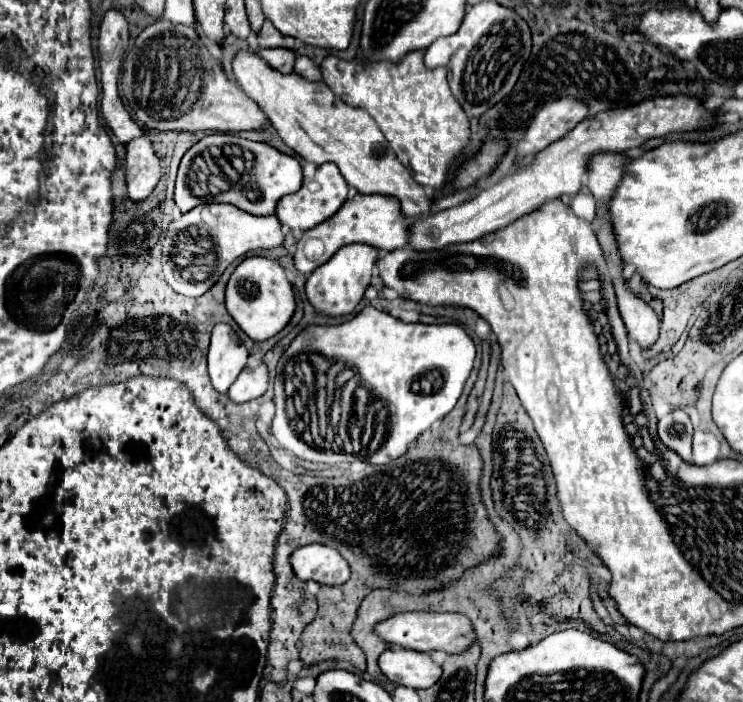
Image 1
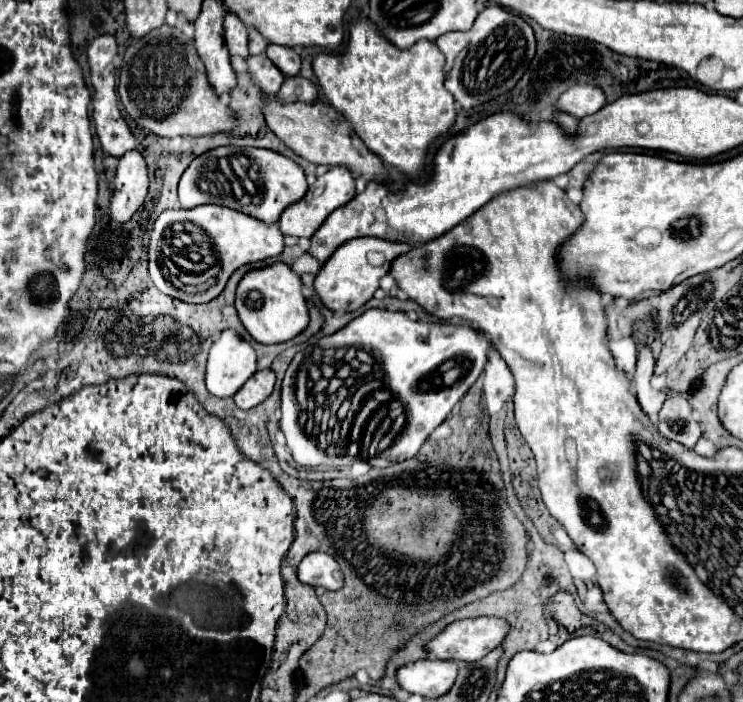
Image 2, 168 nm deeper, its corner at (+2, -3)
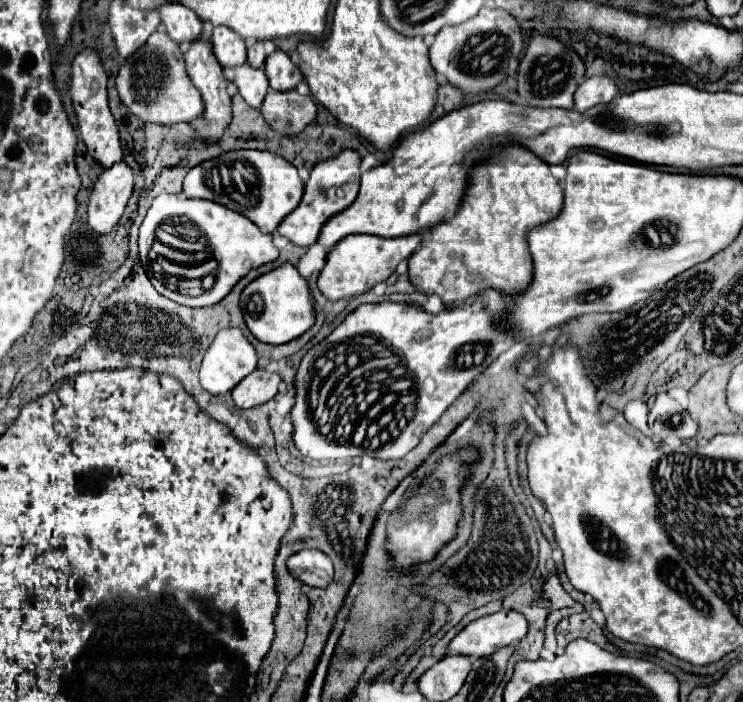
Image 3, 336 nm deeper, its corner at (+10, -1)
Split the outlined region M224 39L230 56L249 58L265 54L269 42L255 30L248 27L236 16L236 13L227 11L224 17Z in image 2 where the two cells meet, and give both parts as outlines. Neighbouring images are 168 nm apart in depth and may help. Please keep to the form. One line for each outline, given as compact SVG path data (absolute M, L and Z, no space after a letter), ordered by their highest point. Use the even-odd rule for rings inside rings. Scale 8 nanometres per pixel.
M231 11L226 12L223 26L224 39L230 56L249 58L248 26Z
M248 27L248 38L249 38L249 56L256 56L260 54L265 54L266 47L269 42L255 30L255 27Z

